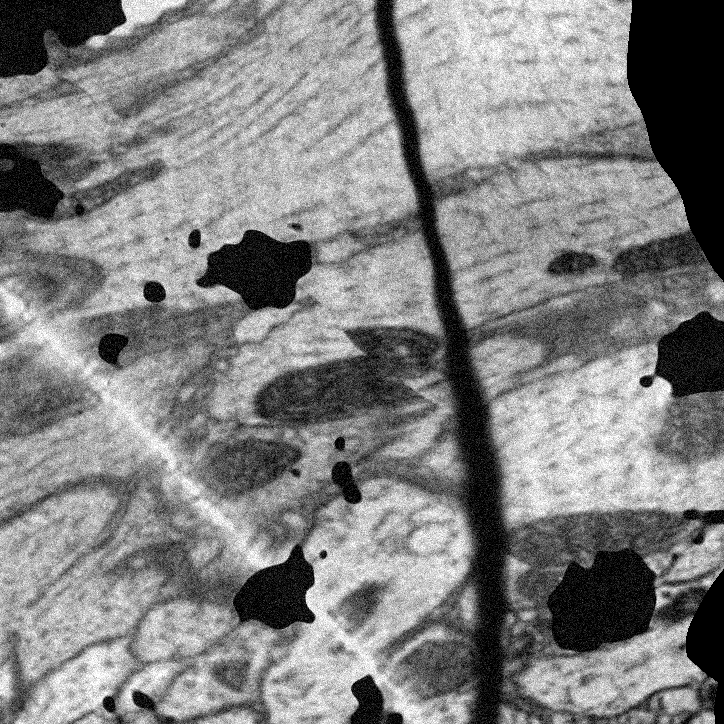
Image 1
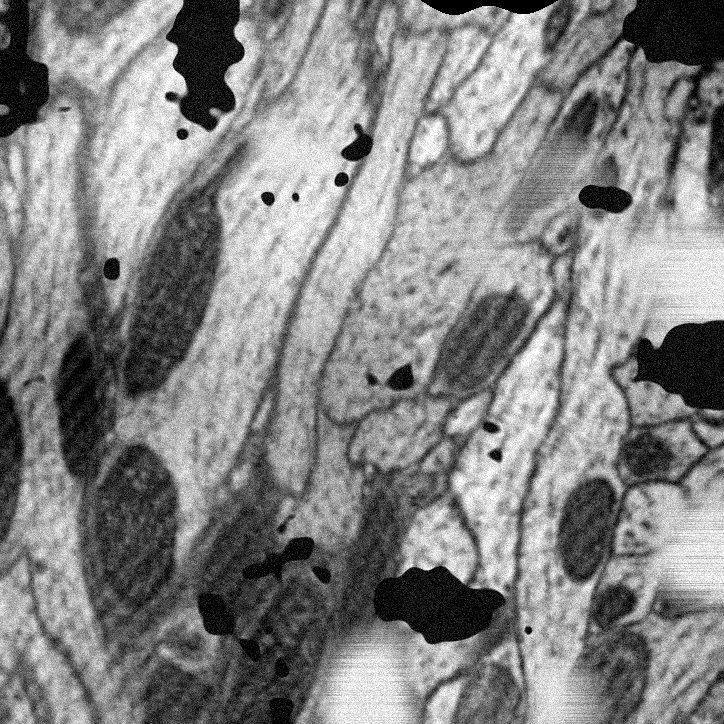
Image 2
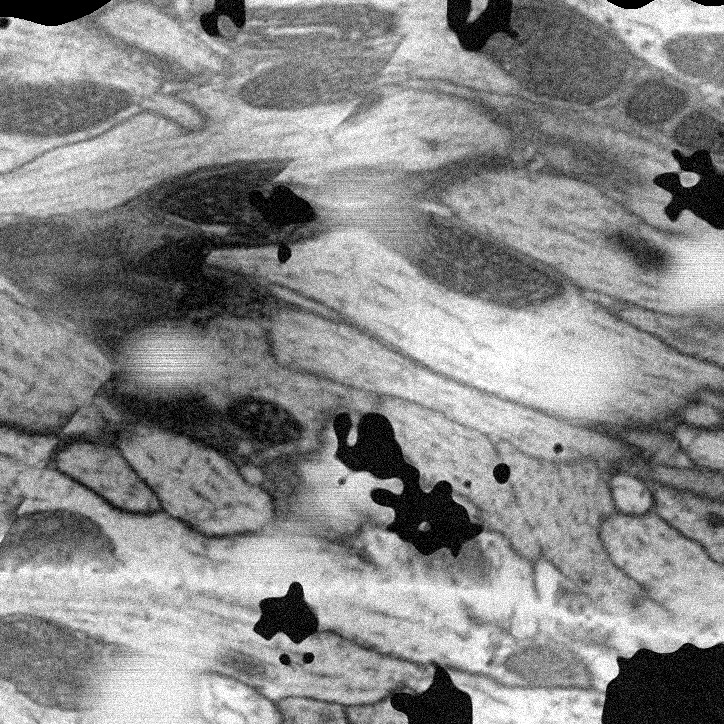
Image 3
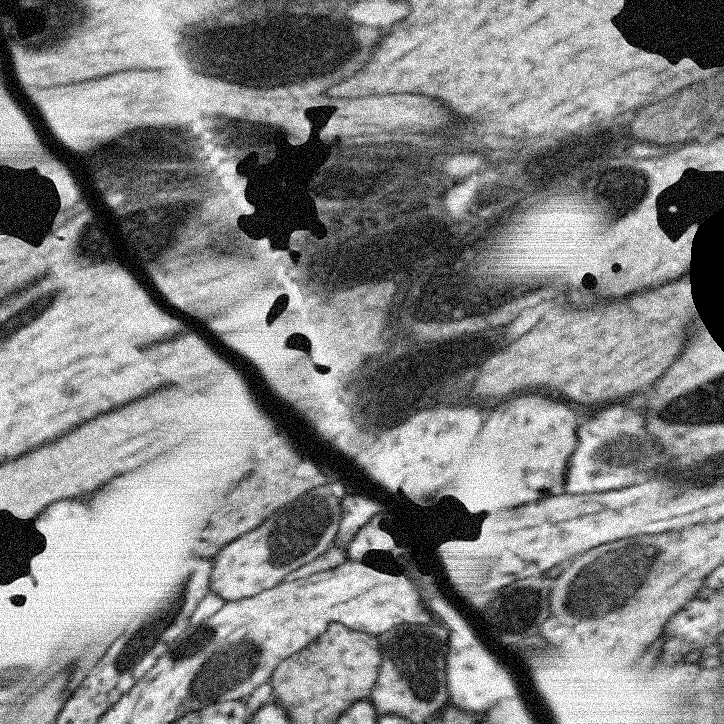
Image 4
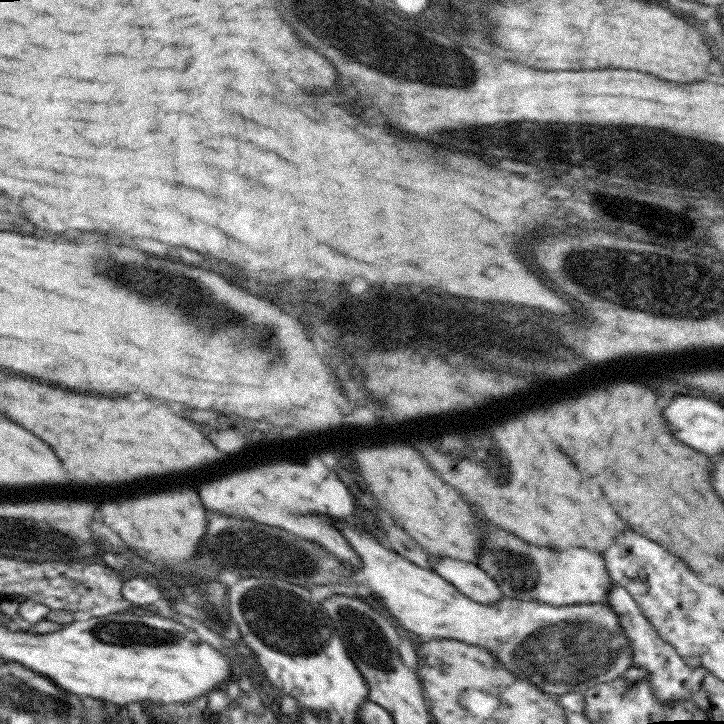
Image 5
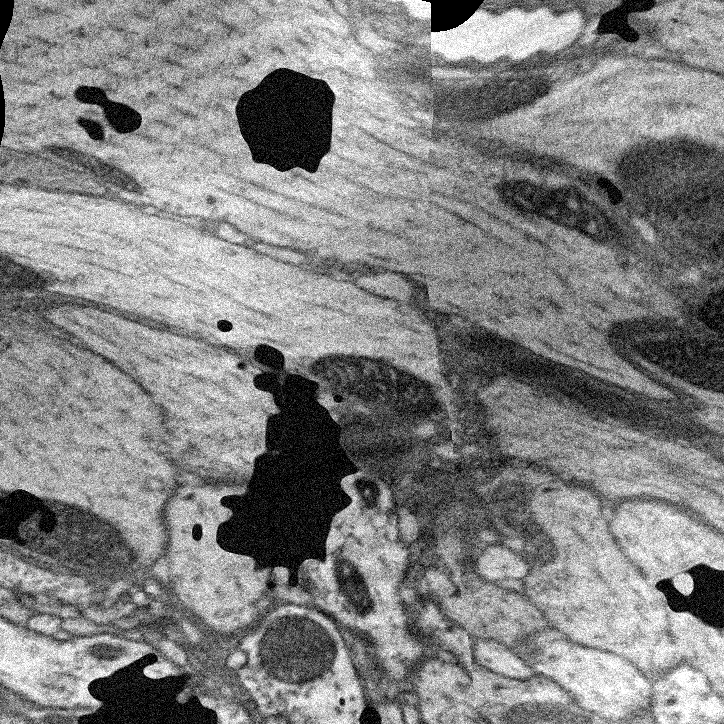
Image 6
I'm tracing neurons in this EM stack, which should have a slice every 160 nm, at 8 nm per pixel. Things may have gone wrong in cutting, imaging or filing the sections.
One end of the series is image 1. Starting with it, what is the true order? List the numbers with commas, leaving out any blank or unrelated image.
1, 6, 5, 4, 2, 3

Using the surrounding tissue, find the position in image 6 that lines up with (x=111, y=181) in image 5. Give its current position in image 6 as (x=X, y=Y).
(x=182, y=155)

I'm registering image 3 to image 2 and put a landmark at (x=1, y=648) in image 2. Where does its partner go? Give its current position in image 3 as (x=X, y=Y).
(x=156, y=115)

